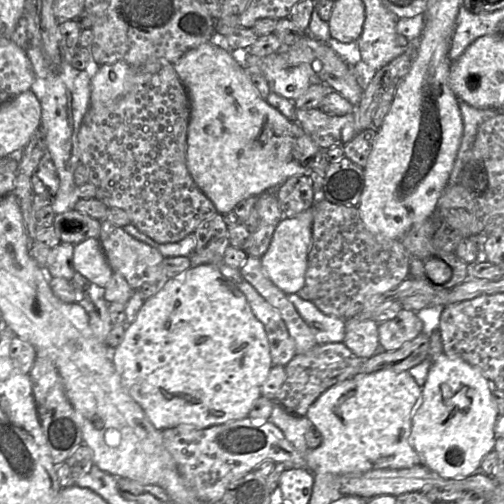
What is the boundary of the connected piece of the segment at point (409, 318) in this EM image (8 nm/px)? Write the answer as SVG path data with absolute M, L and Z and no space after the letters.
M402 308L391 320L378 324L379 344L383 351L394 351L415 339L423 330L417 312Z

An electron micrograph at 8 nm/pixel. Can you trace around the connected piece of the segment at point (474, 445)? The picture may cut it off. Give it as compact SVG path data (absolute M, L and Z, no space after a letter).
M444 353L430 358L432 364L422 387L422 403L412 418L410 442L427 468L443 478L464 478L479 471L482 460L495 445L494 426L498 412L492 397L492 384L476 367L462 359Z

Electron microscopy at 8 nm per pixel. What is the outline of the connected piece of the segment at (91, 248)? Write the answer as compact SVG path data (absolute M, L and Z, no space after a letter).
M98 238L74 245L72 264L75 272L99 289L104 289L113 273Z

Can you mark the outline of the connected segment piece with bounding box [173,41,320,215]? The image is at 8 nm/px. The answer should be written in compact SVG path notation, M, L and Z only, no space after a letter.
M212 41L203 43L187 51L173 66L186 88L190 103L186 138L187 169L218 213L228 213L241 200L276 190L288 178L307 173L311 160L320 148L297 122L289 121L258 95L245 68L227 47Z

